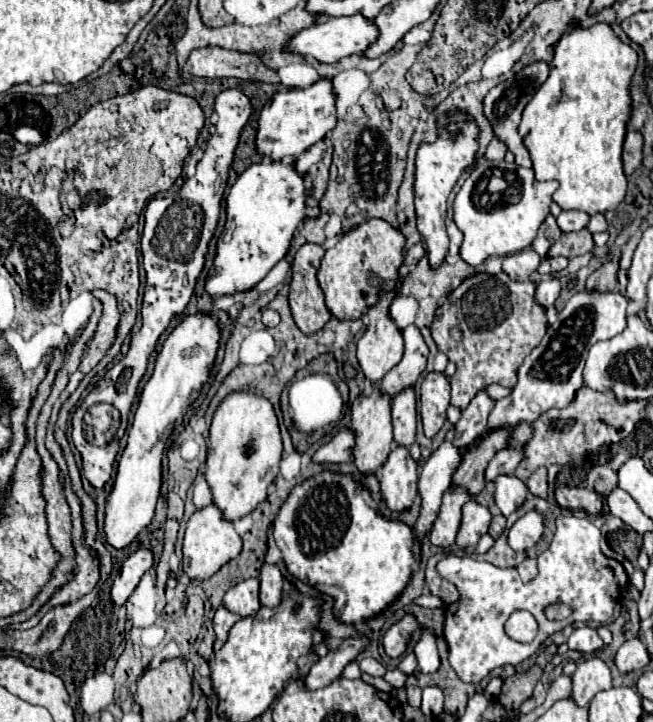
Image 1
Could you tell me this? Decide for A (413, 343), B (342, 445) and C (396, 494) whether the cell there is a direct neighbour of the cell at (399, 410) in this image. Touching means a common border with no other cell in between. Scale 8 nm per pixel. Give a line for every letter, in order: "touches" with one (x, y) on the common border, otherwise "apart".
A: touches (401, 392)
B: apart
C: touches (400, 446)

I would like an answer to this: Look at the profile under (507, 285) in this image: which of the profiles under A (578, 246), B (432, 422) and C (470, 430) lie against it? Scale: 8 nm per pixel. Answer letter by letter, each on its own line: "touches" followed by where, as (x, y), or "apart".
A: apart
B: touches (450, 390)
C: touches (473, 397)

